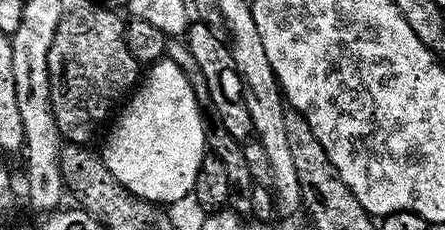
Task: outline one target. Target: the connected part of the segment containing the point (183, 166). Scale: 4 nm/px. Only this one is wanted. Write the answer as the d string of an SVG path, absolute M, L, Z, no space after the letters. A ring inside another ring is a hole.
M168 60L154 62L144 71L139 85L128 95L120 110L116 115L117 123L108 127L105 151L101 150L99 154L115 180L135 196L158 204L174 204L180 197L191 193L199 164L207 153L205 123L201 121L195 92L191 84L187 84L187 76L179 72L179 64Z

